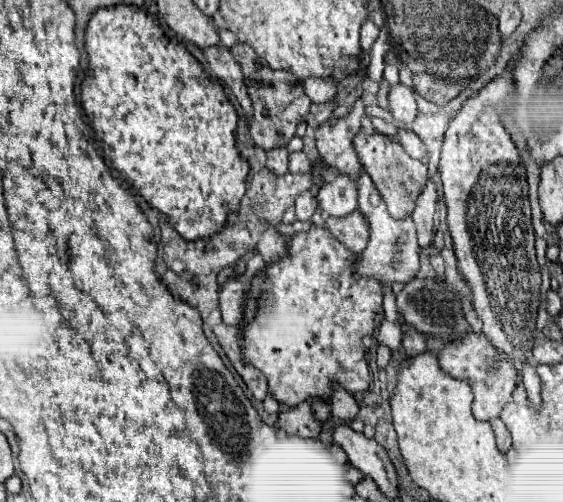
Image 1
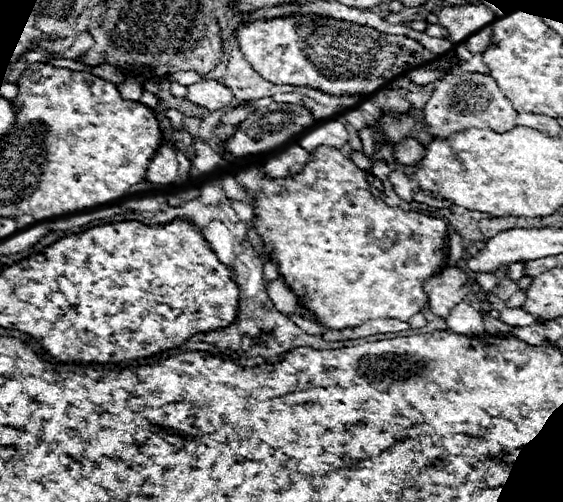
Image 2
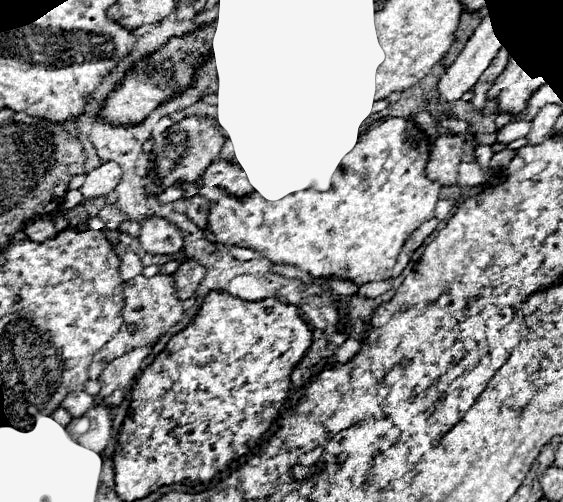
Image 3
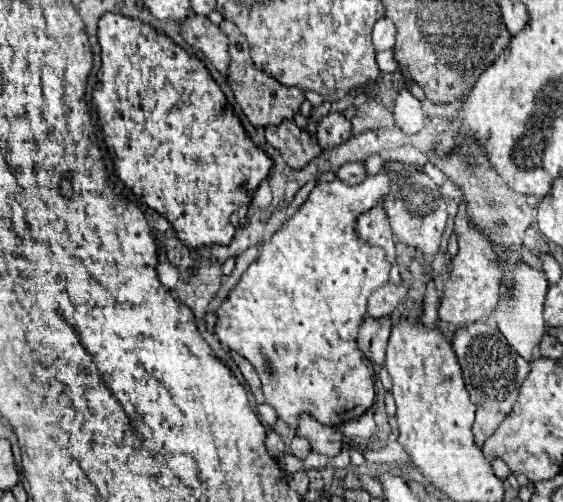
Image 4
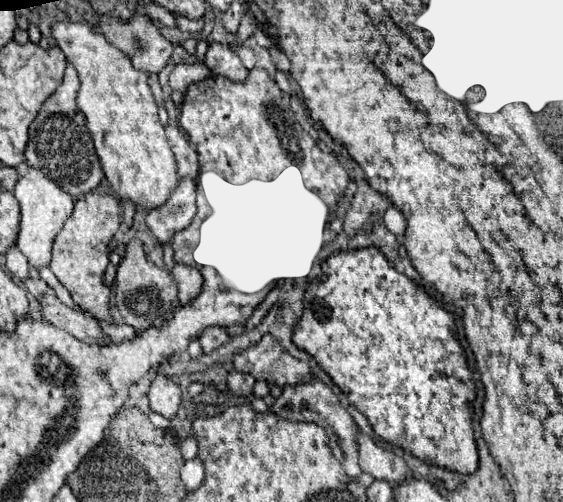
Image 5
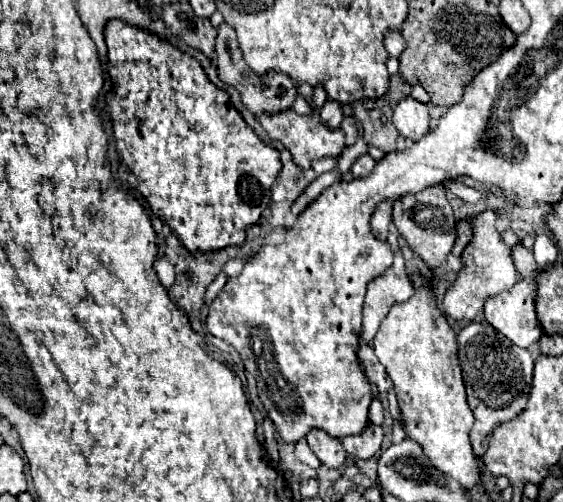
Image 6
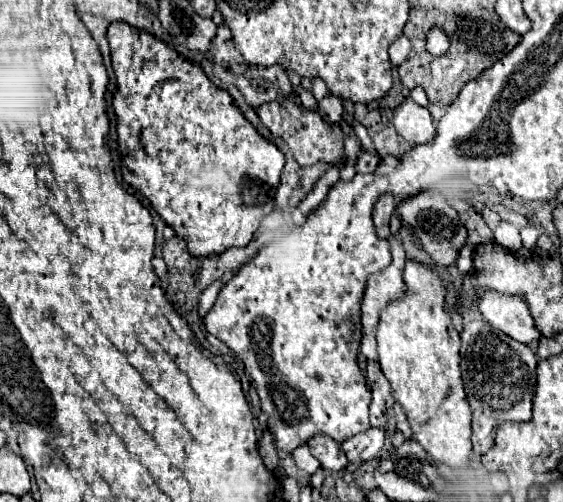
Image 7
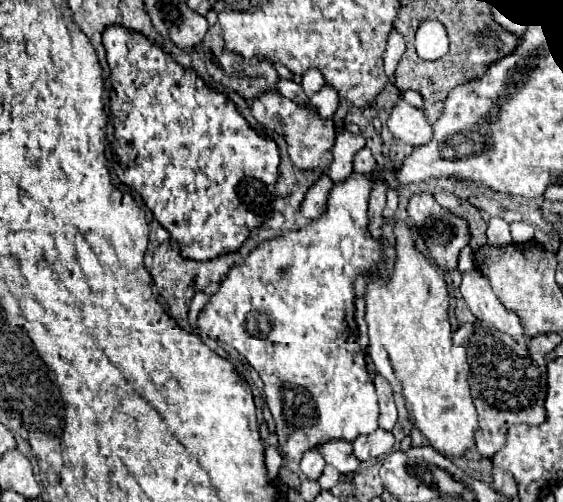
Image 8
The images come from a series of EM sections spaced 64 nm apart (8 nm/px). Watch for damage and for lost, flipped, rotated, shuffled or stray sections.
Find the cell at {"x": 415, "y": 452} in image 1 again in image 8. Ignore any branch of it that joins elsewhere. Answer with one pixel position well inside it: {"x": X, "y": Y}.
{"x": 408, "y": 321}

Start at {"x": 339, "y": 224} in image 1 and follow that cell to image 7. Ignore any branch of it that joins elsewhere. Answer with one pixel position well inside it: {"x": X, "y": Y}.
{"x": 383, "y": 210}

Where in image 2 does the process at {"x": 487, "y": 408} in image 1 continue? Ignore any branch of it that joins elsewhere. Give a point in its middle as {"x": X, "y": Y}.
{"x": 450, "y": 109}

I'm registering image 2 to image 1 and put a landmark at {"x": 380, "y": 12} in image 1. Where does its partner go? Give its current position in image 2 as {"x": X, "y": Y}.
{"x": 110, "y": 72}

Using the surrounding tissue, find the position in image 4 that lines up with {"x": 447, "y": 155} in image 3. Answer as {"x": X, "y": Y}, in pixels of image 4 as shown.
{"x": 319, "y": 432}

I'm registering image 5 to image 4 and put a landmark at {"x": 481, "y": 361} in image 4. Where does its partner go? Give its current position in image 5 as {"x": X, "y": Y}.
{"x": 74, "y": 156}

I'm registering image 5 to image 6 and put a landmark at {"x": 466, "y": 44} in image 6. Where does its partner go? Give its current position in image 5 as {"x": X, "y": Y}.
{"x": 113, "y": 471}

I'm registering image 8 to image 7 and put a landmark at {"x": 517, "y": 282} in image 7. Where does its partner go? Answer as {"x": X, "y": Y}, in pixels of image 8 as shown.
{"x": 510, "y": 282}

